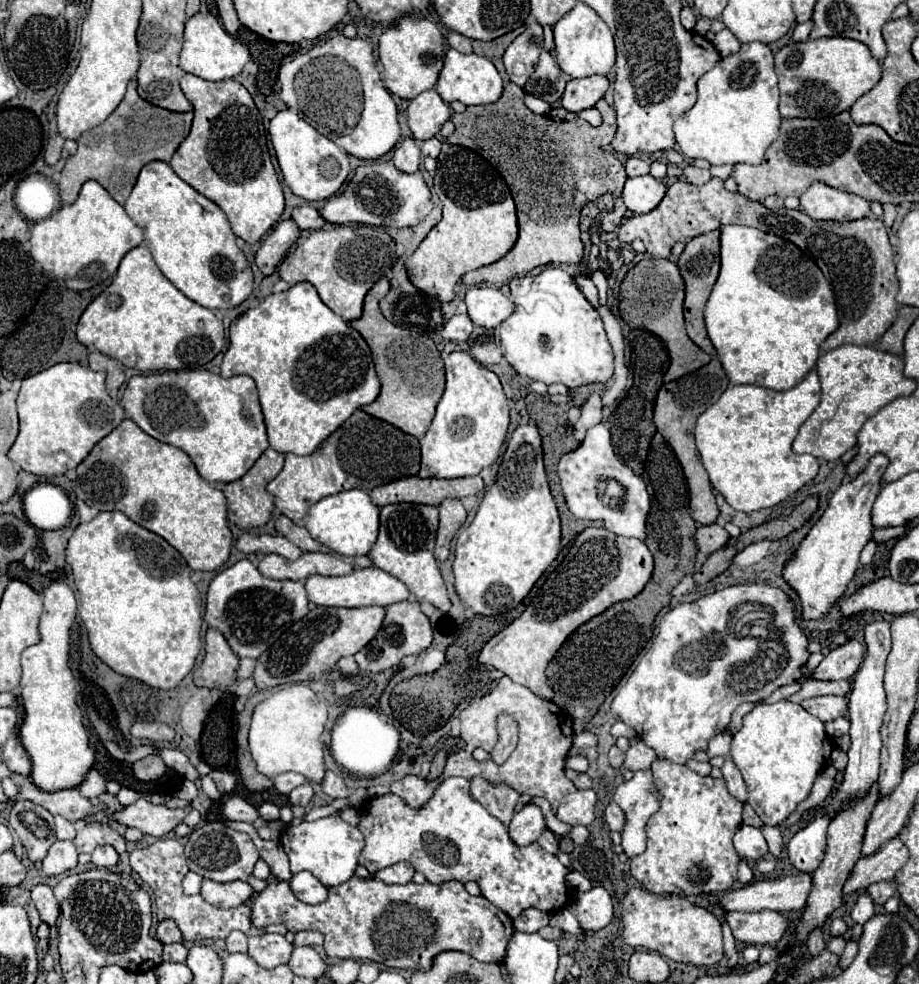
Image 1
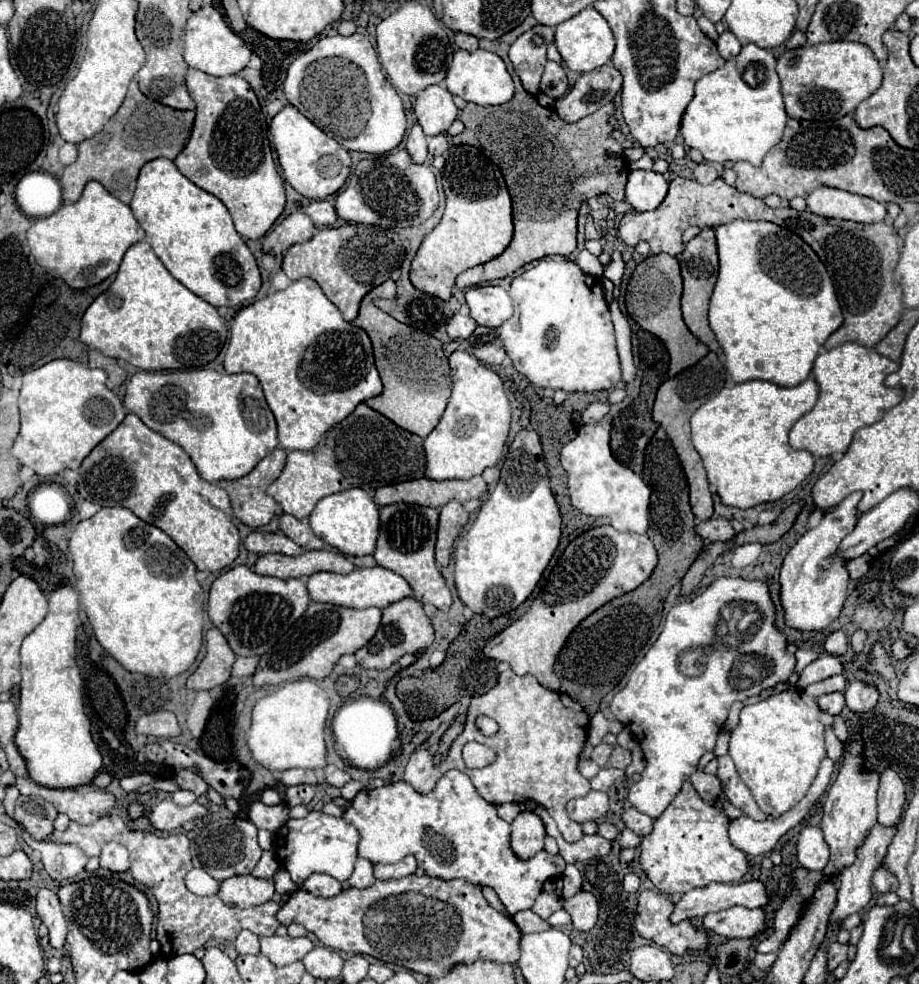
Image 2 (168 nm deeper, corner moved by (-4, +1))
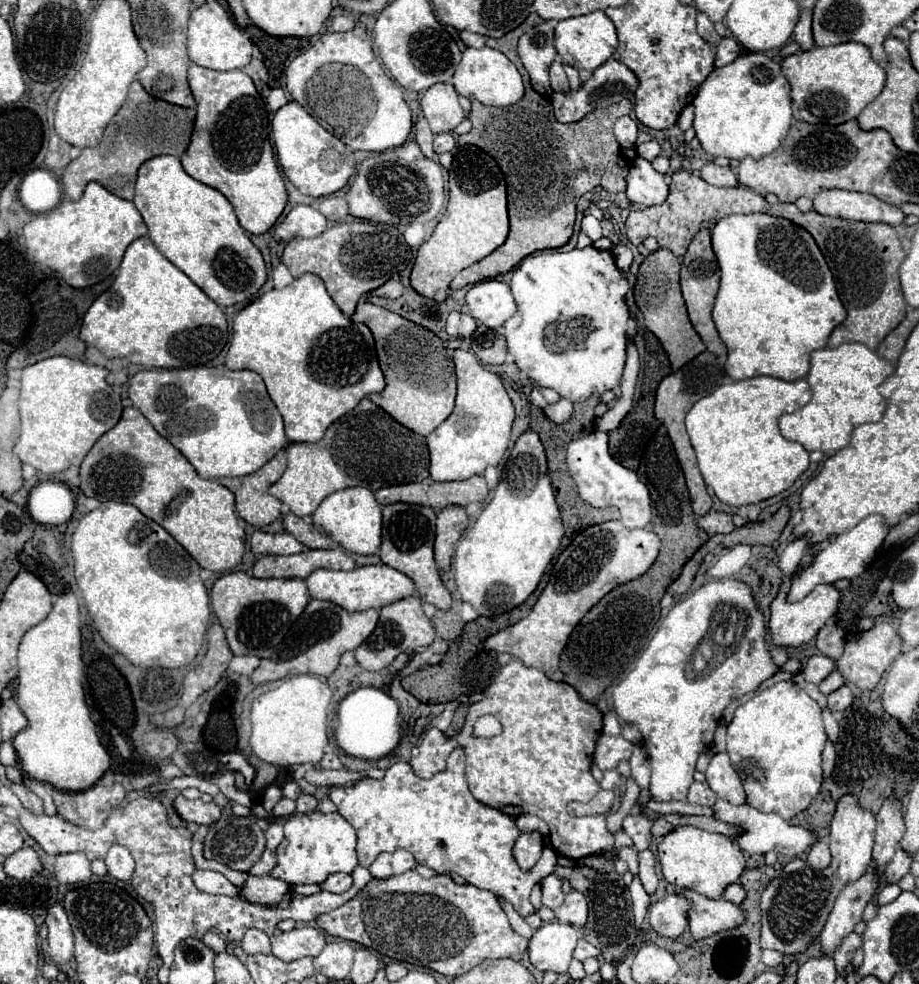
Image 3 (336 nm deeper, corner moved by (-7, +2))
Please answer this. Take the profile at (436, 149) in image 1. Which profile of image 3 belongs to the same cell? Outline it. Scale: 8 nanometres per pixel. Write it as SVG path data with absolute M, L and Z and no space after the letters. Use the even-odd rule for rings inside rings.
M438 133L434 137L434 151L440 155L440 153L448 153L456 147L456 139L452 133Z

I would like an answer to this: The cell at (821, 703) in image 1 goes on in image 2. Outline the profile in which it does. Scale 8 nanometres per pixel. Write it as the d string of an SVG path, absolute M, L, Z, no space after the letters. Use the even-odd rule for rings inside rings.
M831 692L831 694L823 694L817 698L817 704L821 710L829 712L829 714L841 714L843 706L845 706L845 696L843 692Z

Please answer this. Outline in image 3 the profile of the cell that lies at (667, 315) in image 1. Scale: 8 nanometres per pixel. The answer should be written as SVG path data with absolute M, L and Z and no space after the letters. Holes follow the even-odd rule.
M658 249L642 261L638 281L634 287L634 299L646 319L646 329L650 329L660 339L674 371L690 363L706 349L706 345L688 321L688 313L680 293L680 259L672 251Z

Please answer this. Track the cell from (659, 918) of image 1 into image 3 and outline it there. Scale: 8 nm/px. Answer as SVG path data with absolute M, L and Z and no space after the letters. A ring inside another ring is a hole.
M646 849L638 857L640 857L640 873L638 875L642 879L642 885L644 885L648 895L654 895L658 889L658 879L654 873L654 855Z

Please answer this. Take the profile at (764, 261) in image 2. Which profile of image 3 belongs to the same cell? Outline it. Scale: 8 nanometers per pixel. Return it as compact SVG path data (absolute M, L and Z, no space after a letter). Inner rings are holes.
M764 213L728 215L714 225L712 245L722 275L712 317L728 347L725 372L734 381L758 375L770 375L784 381L806 377L810 371L810 351L826 347L834 327L846 319L846 309L838 299L830 267L812 235L788 219Z

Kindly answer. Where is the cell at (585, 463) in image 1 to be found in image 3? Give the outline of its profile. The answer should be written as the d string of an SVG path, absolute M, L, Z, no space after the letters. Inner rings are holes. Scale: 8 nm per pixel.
M592 431L580 439L570 441L568 457L566 457L568 471L576 481L580 497L590 503L592 507L618 507L622 515L622 523L630 529L642 529L650 523L652 507L650 507L650 493L645 482L640 481L635 471L630 471L616 463L608 453L608 433Z

